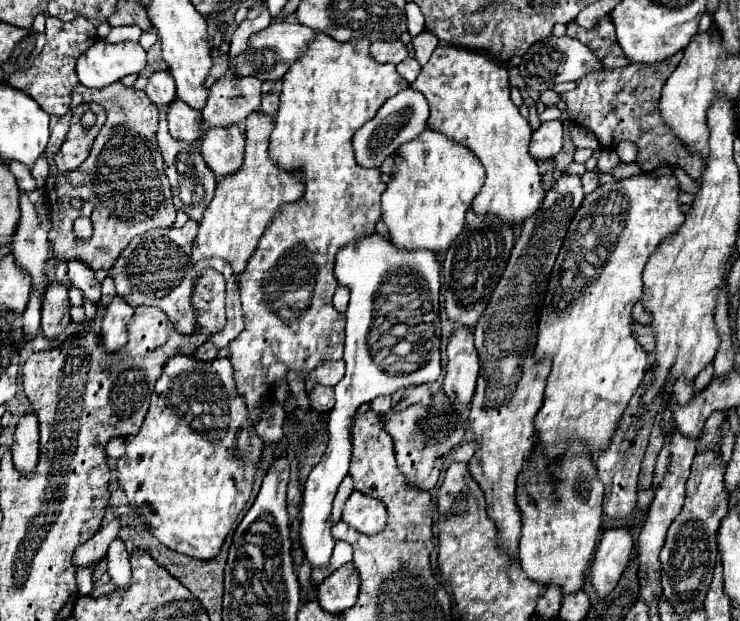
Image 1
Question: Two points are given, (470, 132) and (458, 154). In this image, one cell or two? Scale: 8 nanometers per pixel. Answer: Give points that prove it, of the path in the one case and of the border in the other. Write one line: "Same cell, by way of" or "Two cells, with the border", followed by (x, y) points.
Two cells, with the border (428, 127), (431, 130), (442, 132), (445, 136), (467, 146), (485, 167), (486, 178), (483, 187), (473, 198), (470, 209)

